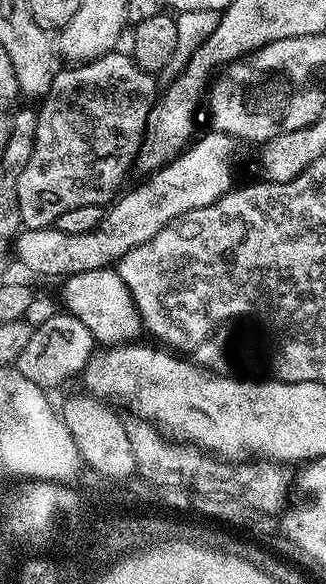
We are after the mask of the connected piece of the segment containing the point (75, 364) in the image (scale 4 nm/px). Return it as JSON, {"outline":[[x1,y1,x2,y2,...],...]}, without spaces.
{"outline":[[58,311,52,319,31,332,27,347,17,359,16,369,21,376,32,379,32,383,50,391,53,390,53,385,58,385,72,376,75,378,85,369,95,352,96,342,92,331,88,331,88,327,80,323,80,319,71,317,65,311]]}

